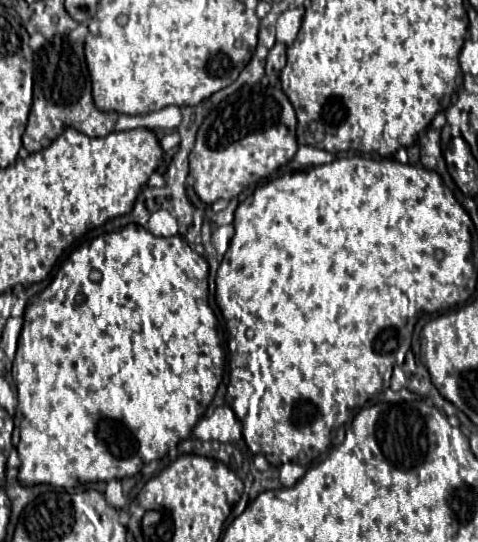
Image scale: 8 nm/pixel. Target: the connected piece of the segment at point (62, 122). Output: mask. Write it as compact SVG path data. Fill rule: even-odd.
M55 35L45 39L41 47L33 51L33 105L29 123L23 135L23 147L29 153L49 147L67 127L73 127L89 137L105 137L115 131L117 113L103 113L95 107L91 97L91 79L83 55L83 43L71 41L69 35Z

